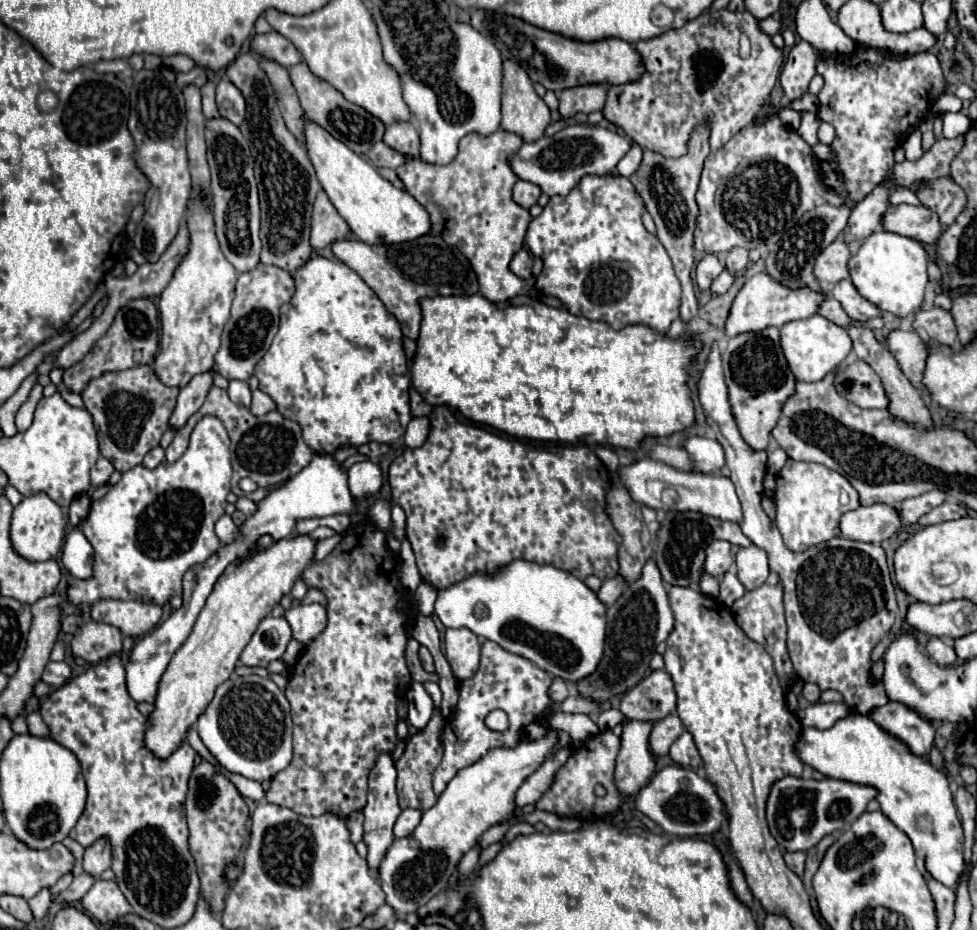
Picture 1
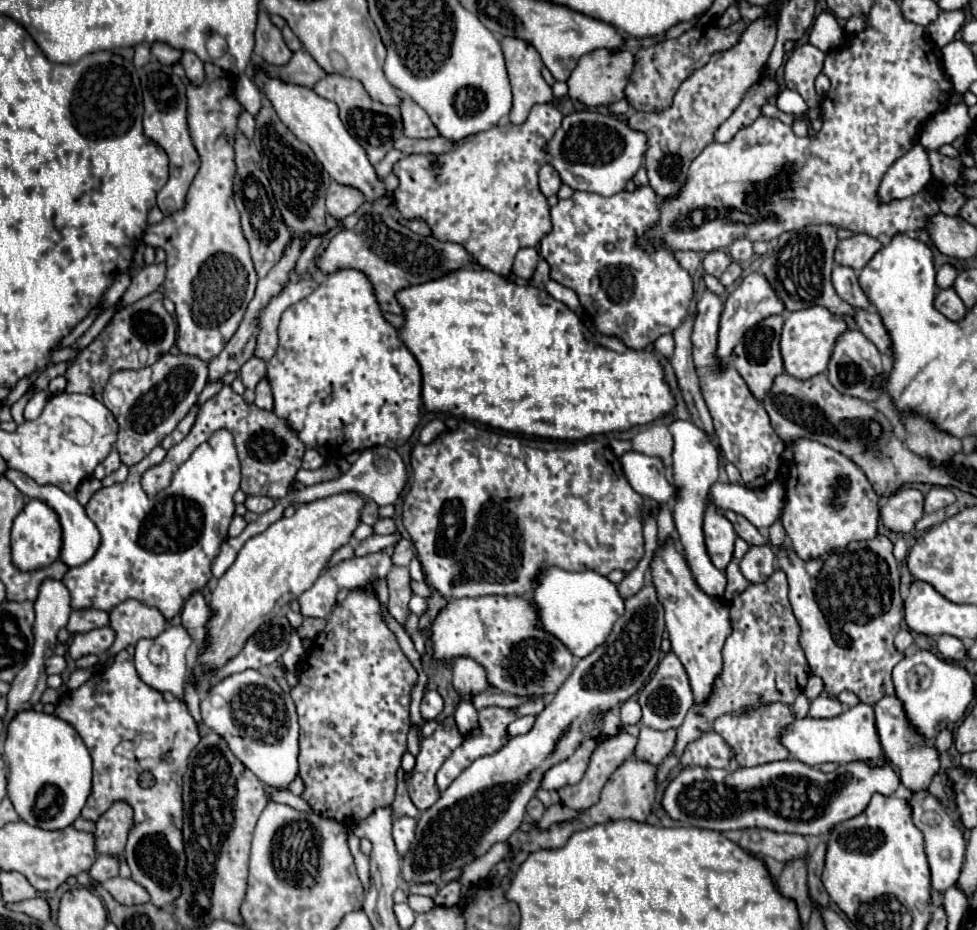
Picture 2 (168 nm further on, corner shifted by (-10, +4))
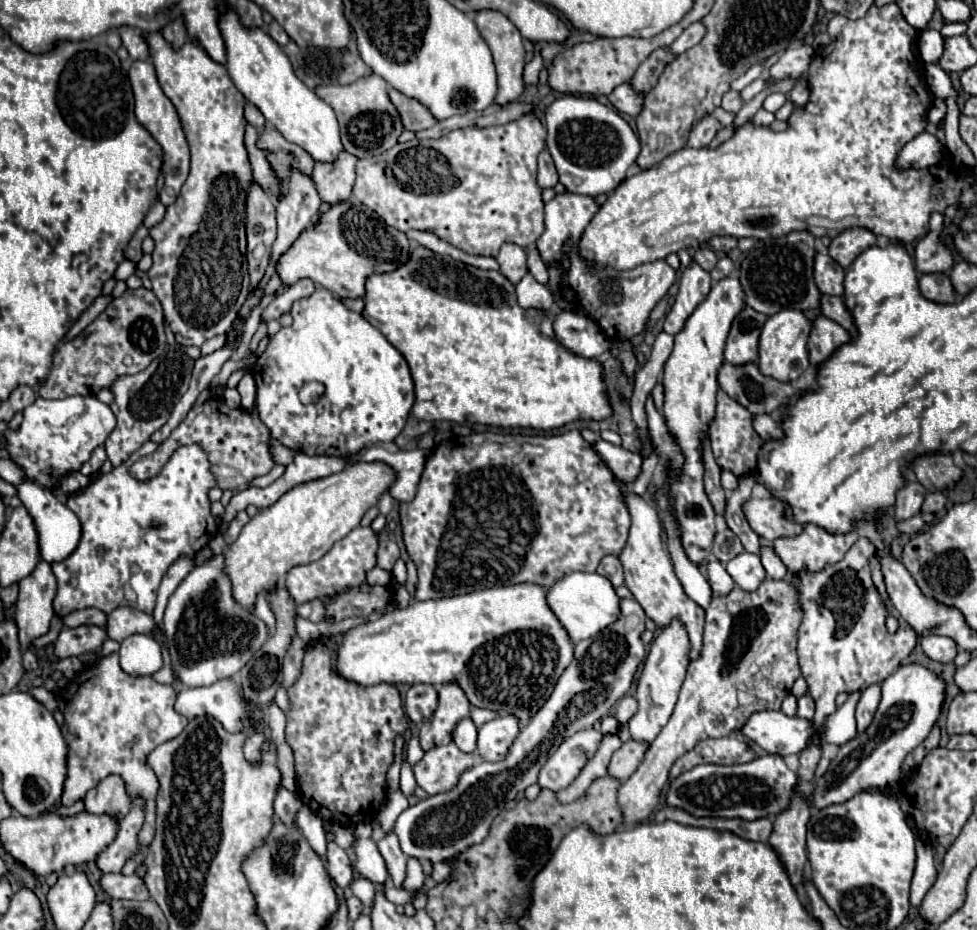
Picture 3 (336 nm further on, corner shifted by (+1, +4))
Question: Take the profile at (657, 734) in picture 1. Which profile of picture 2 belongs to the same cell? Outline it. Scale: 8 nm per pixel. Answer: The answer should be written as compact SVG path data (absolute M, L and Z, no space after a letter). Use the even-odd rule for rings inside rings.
M642 728L640 736L638 736L638 746L634 750L634 754L640 760L646 760L654 766L662 764L674 750L676 746L676 730L652 730L652 728Z

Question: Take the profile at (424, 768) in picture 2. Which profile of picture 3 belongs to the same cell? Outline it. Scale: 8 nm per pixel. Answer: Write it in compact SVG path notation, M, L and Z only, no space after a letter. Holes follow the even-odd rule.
M445 684L439 688L439 706L437 712L421 726L419 742L423 750L431 750L435 746L449 744L453 740L453 730L459 720L467 718L471 712L469 700L465 700L465 692L457 684Z

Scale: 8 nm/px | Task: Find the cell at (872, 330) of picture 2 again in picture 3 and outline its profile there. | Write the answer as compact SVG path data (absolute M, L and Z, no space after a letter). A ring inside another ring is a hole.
M821 296L821 306L819 306L821 314L835 320L837 324L841 324L847 332L853 334L853 318L849 316L849 312L845 312L845 304L841 296Z

